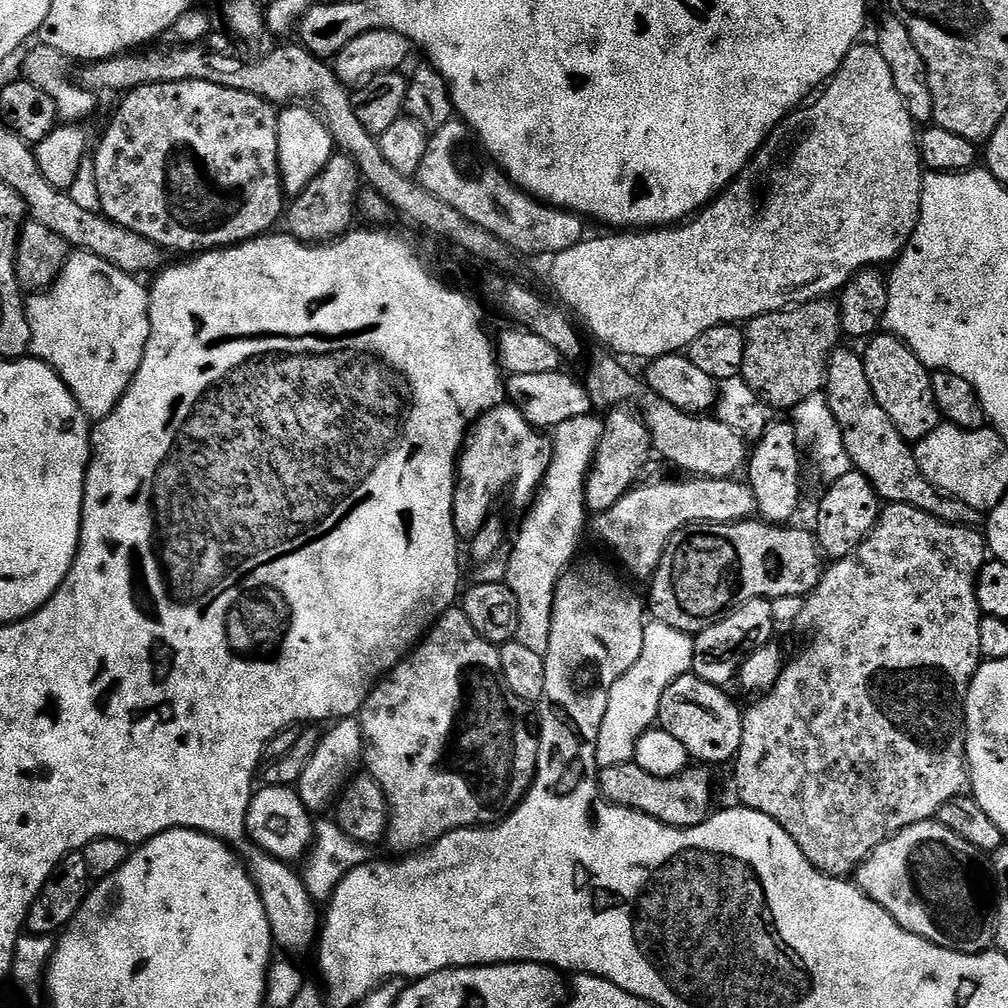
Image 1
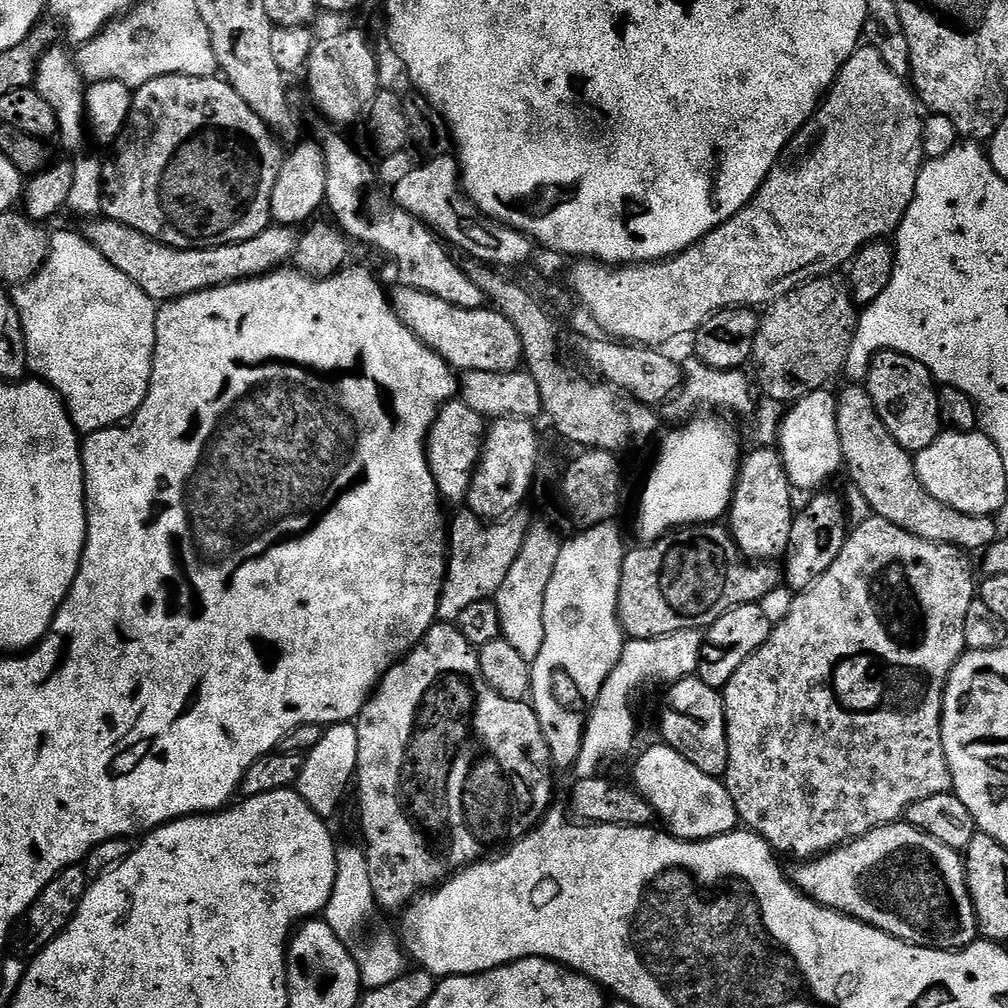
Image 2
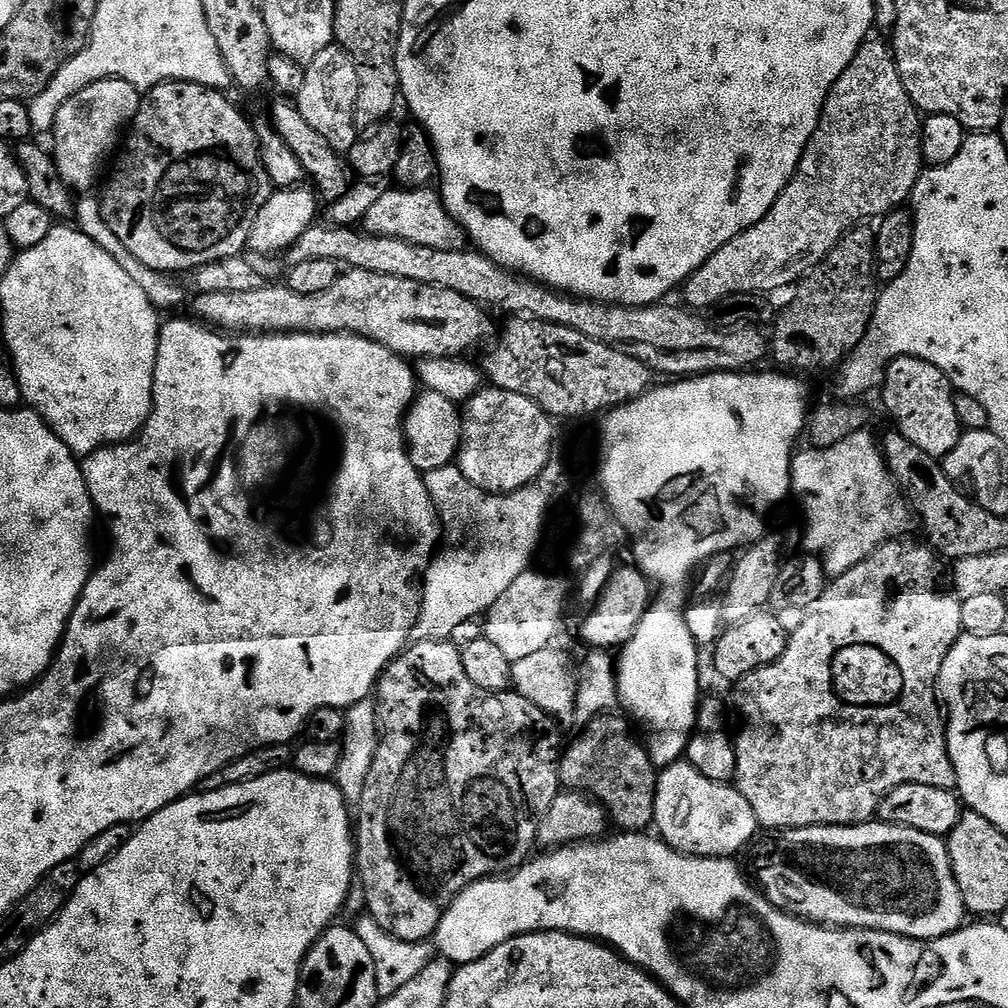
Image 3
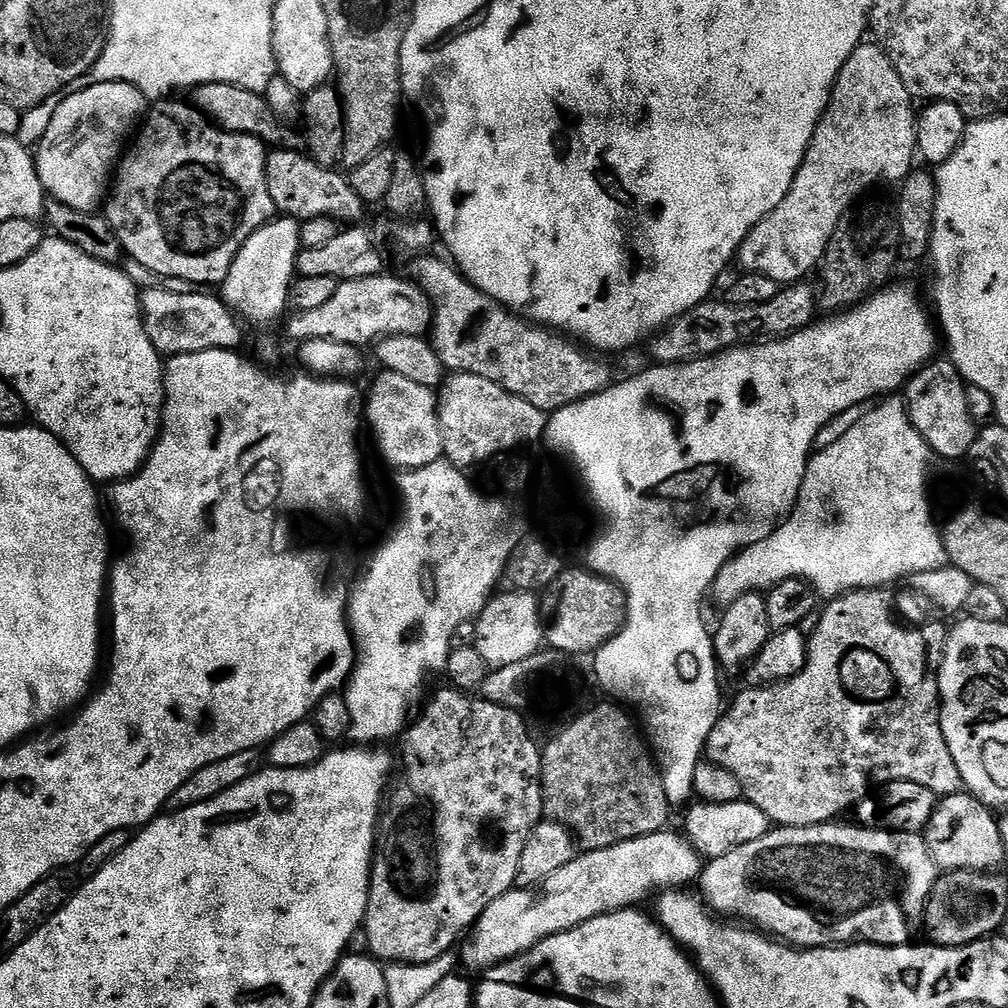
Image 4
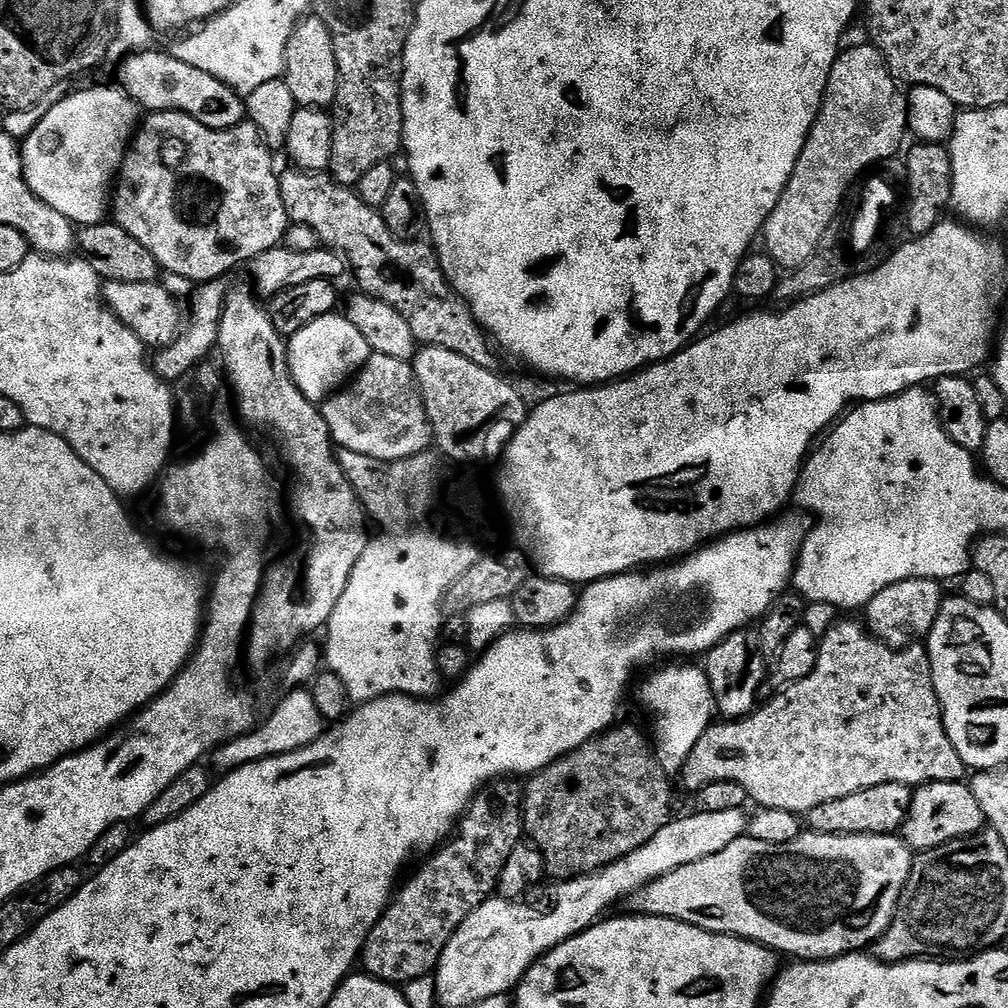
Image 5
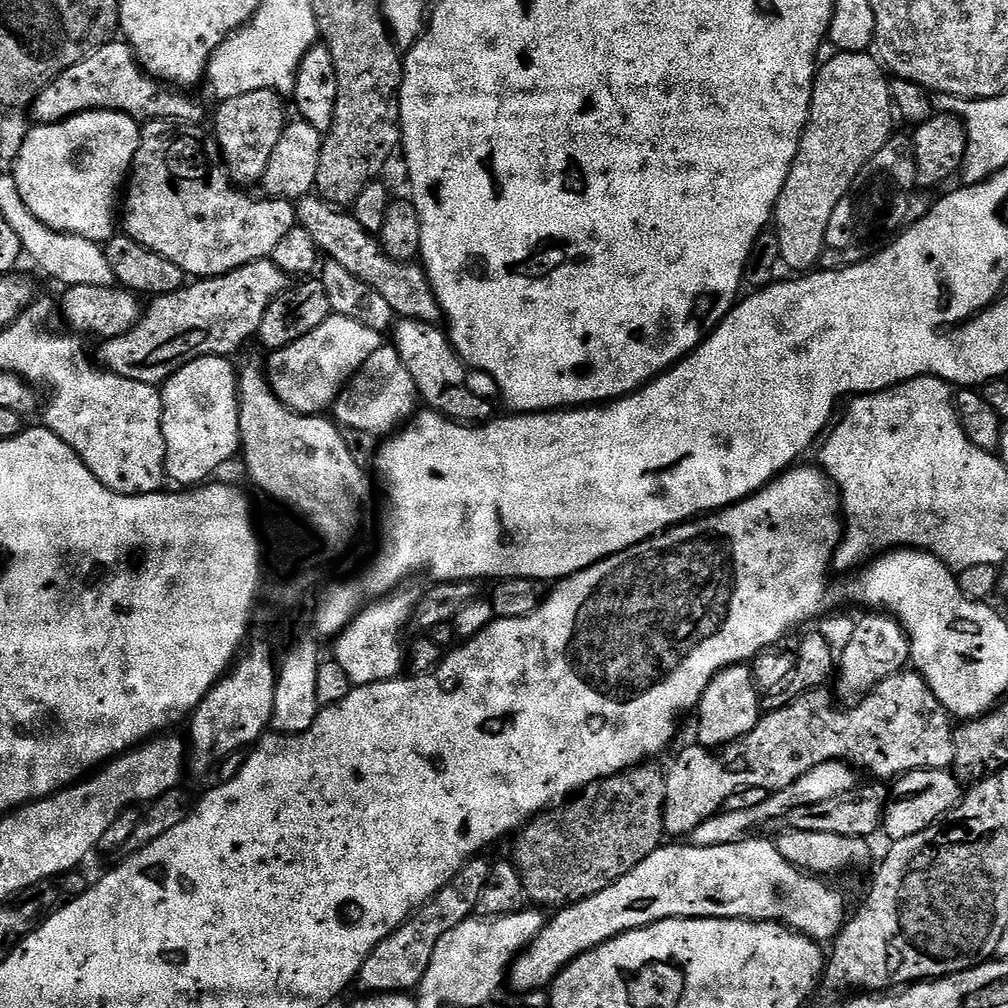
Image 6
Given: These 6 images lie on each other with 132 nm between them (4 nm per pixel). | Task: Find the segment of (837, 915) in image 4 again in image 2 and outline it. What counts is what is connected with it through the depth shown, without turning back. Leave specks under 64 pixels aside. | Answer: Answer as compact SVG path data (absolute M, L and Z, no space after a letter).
M883 824L823 856L797 864L800 865L794 875L795 885L829 908L857 918L889 912L956 950L967 948L978 939L976 907L968 889L965 857L912 824Z

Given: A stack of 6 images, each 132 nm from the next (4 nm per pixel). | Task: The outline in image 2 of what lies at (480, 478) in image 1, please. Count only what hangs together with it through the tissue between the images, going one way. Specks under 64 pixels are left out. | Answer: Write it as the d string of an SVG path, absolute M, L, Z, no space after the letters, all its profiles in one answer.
M453 398L440 409L440 414L428 432L428 465L445 501L467 501L468 492L472 488L472 478L478 471L480 453L484 450L486 435L485 417L478 415L463 400Z

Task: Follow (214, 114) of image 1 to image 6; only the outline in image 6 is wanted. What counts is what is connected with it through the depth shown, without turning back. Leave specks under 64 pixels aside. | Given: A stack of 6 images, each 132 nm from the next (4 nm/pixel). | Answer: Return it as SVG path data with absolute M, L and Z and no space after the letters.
M174 120L147 121L140 130L140 145L132 159L132 170L126 180L126 195L122 200L122 228L126 235L134 238L134 242L146 246L146 250L150 250L154 254L162 254L162 258L170 258L170 262L174 262L174 266L178 266L192 278L207 278L209 276L230 274L250 262L269 259L274 254L278 242L282 242L282 238L286 238L286 234L290 234L290 230L298 227L296 204L293 201L273 200L271 198L255 200L254 197L247 196L244 193L247 191L243 187L234 183L232 177L228 175L227 168L224 167L224 160L220 157L220 148L216 145L215 139L209 133L207 136L202 129L203 127L195 124L185 124Z

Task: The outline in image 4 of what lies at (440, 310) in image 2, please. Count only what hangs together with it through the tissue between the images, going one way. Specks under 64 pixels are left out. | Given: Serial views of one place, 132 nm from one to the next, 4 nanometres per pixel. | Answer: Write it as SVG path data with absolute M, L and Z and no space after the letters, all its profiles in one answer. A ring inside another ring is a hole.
M381 274L379 276L366 276L364 278L354 278L353 280L342 280L338 286L338 290L334 290L334 294L322 306L315 307L314 310L306 310L305 312L292 312L287 317L288 320L288 336L295 342L303 342L305 340L333 340L334 342L342 342L343 344L355 344L357 346L371 345L373 342L386 336L424 336L432 327L432 300L424 291L420 289L420 285L411 279L403 280L400 276L388 276L389 274ZM162 287L145 288L140 292L140 313L146 334L150 334L150 342L154 342L161 357L192 354L210 348L236 350L241 347L245 328L241 317L219 295L211 296L208 292L211 291L182 294Z

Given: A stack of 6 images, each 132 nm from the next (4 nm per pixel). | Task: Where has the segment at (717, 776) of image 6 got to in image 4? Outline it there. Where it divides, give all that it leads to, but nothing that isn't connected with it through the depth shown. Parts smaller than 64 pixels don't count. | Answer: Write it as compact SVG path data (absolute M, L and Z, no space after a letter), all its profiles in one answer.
M860 588L857 592L846 592L842 596L829 599L825 603L828 605L820 612L817 629L808 636L808 661L803 670L781 684L745 687L745 692L738 693L736 701L729 708L727 705L723 709L720 721L716 723L714 730L710 730L706 749L707 759L730 770L734 778L742 782L744 799L766 813L773 825L782 828L809 828L815 824L827 824L843 817L840 816L843 812L851 813L861 800L868 797L874 786L889 784L895 780L918 782L921 786L934 790L940 798L965 791L964 779L962 774L958 774L954 754L950 754L950 746L946 746L946 738L940 725L940 664L944 660L944 647L948 644L949 629L943 628L940 624L932 624L933 622L925 623L923 626L896 624L894 600L886 593L884 588Z

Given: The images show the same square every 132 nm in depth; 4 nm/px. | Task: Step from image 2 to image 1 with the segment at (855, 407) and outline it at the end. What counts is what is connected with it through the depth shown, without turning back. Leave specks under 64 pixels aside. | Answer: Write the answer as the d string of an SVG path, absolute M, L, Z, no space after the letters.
M837 347L828 360L826 395L830 410L840 423L842 438L846 452L852 459L853 469L869 480L881 501L914 506L934 518L945 520L947 524L979 529L982 513L977 508L956 500L953 496L945 496L924 477L916 461L913 445L904 440L902 434L898 434L894 422L890 422L890 414L886 414L882 406L878 406L870 390L870 382L866 382L863 355L844 347Z

